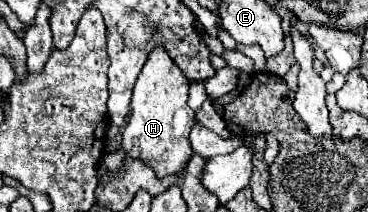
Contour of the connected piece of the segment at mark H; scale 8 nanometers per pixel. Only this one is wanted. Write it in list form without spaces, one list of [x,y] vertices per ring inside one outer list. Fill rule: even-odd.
[[[161,45],[153,47],[133,89],[131,119],[123,129],[121,147],[127,155],[147,161],[159,177],[183,173],[193,153],[189,145],[189,131],[195,123],[195,111],[187,107],[187,95],[189,81],[183,79],[183,71],[173,65],[173,59]]]

